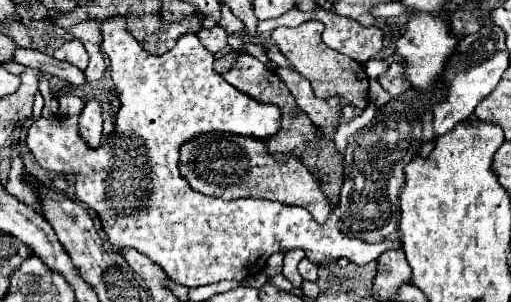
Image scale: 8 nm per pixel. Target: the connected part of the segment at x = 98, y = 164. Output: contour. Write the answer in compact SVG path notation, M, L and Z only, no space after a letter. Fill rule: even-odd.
M123 16L101 20L101 34L103 52L109 56L110 74L120 100L118 111L121 112L117 112L113 140L105 142L101 148L89 148L87 142L79 138L79 116L51 116L39 118L33 126L29 126L25 144L41 168L73 176L77 198L99 214L101 226L117 254L123 254L125 248L135 248L159 264L177 284L203 286L221 280L245 280L247 276L261 272L267 258L279 250L303 248L309 260L319 266L327 266L339 258L347 258L355 264L367 264L377 260L377 256L385 250L401 248L399 238L367 244L363 240L343 236L335 214L331 214L325 226L319 226L305 208L291 208L281 202L259 198L221 200L195 192L179 172L179 148L187 140L207 132L227 132L261 139L275 136L281 128L279 108L275 104L259 102L227 84L213 68L213 52L207 52L195 34L181 36L177 44L161 56L149 54L141 48L141 44L123 26Z

